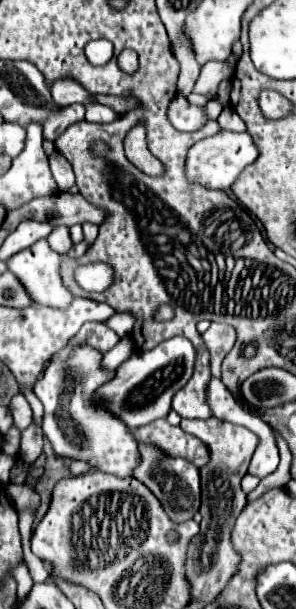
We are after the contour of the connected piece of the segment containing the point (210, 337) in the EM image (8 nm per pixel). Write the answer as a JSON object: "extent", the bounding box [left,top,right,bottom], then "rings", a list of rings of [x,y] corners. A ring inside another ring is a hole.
{"extent":[202,322,236,378],"rings":[[[212,322],[212,326],[202,334],[202,340],[210,352],[210,372],[212,376],[220,378],[220,364],[224,356],[232,350],[236,342],[236,332],[228,324]]]}

